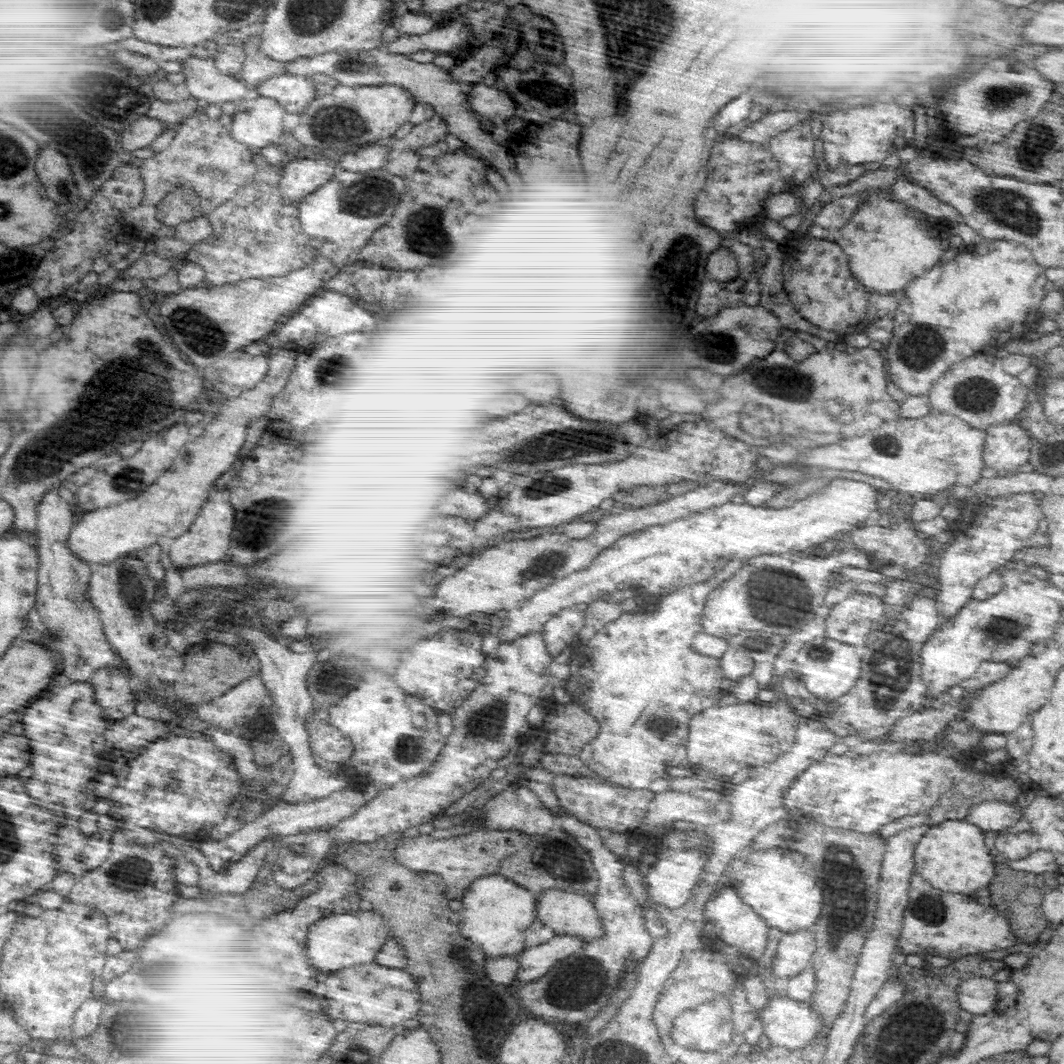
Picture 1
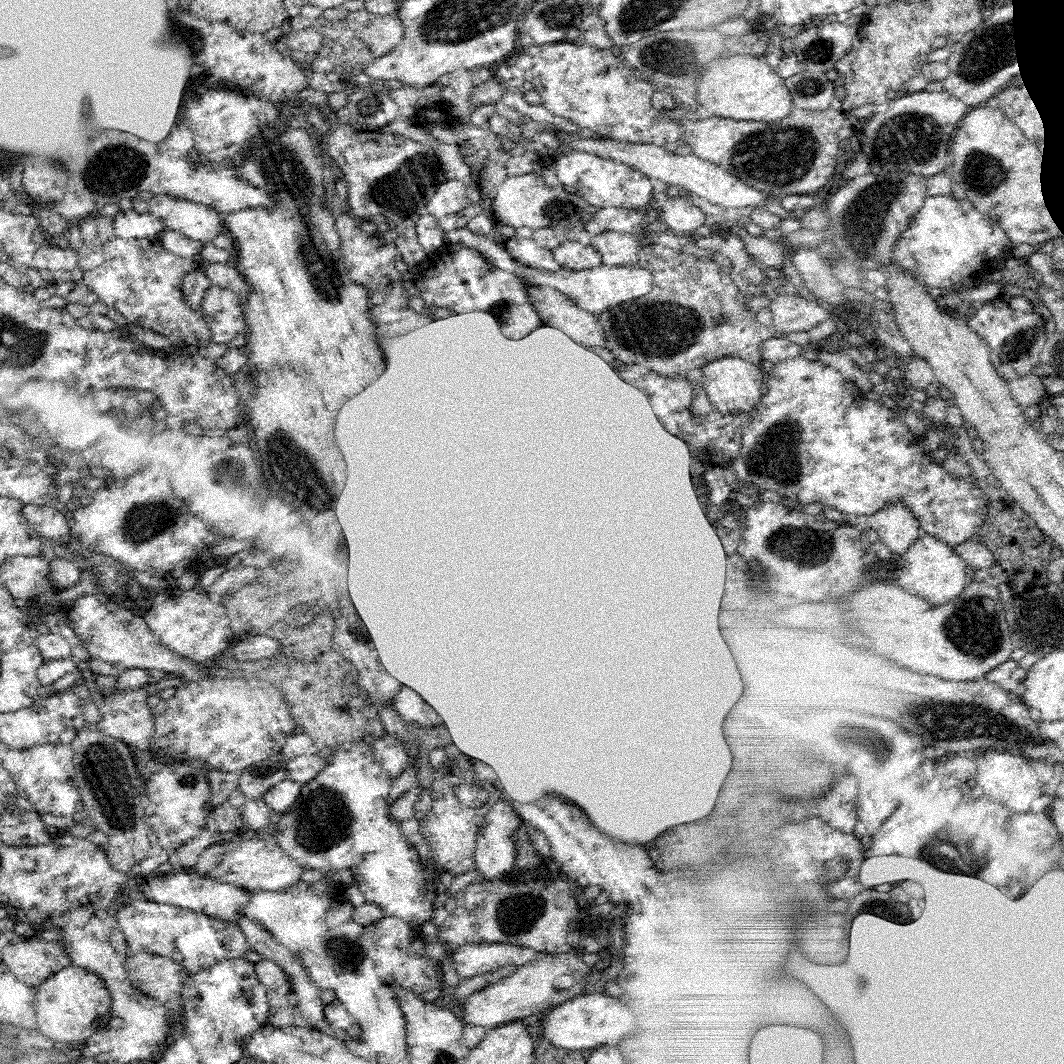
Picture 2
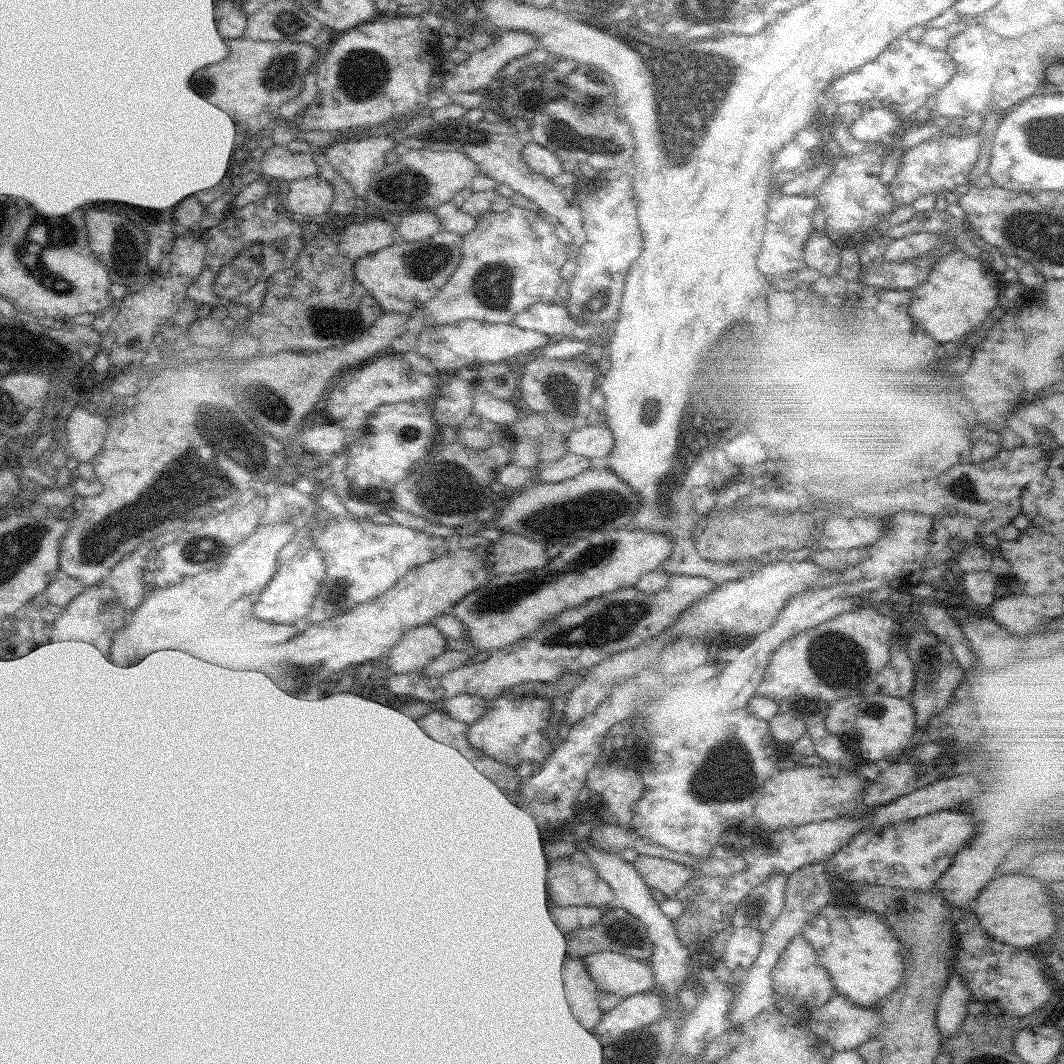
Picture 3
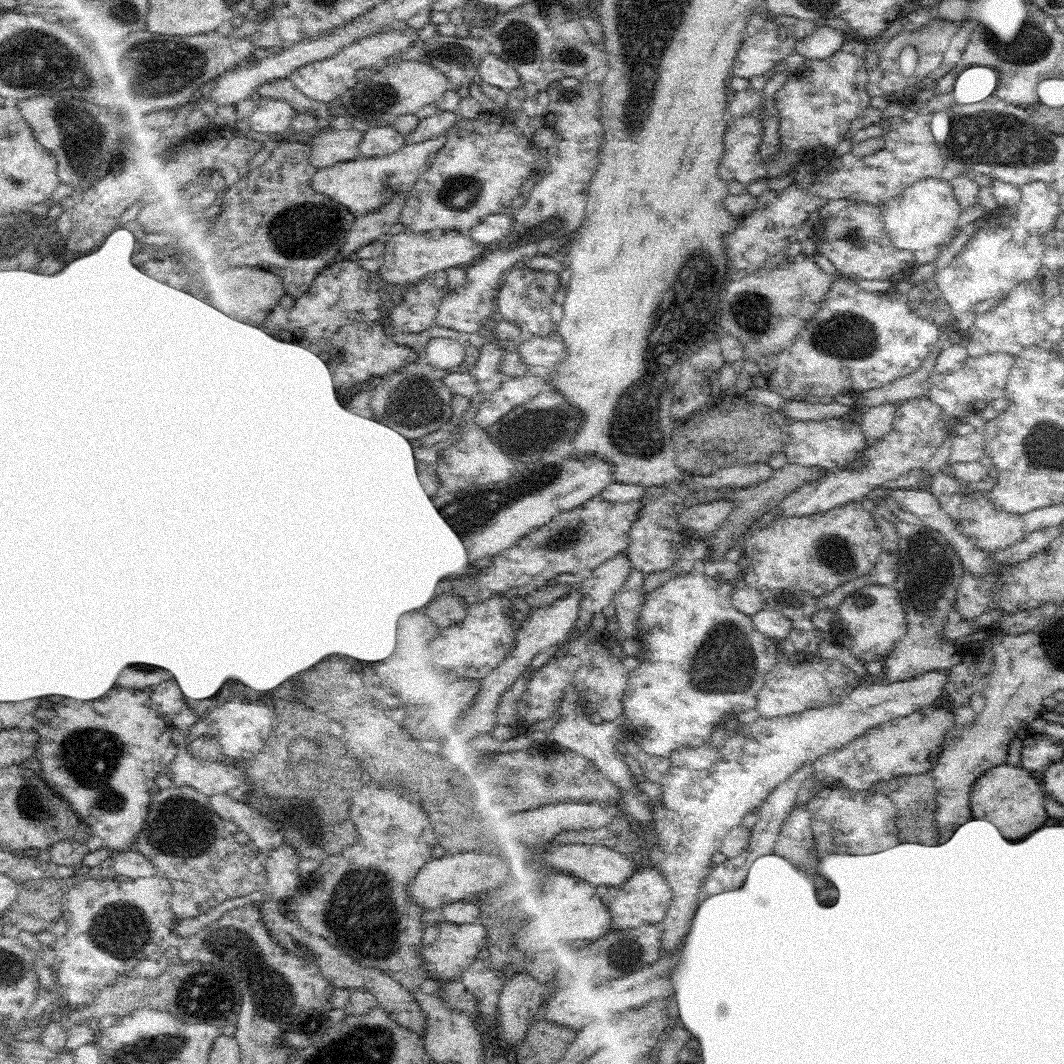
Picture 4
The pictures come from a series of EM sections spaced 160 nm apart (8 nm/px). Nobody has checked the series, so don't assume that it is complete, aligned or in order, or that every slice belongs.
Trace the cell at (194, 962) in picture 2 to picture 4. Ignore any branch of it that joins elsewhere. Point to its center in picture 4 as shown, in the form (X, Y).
(908, 745)

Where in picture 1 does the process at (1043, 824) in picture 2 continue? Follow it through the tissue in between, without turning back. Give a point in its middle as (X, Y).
(5, 757)

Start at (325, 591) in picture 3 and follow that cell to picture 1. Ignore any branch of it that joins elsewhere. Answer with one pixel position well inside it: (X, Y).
(283, 491)

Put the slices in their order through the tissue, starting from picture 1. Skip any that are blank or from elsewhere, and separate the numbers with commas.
1, 3, 4, 2

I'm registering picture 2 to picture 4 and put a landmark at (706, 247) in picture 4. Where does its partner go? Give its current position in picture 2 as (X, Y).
(262, 405)

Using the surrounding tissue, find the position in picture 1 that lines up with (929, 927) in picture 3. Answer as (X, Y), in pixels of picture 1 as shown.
(861, 869)

